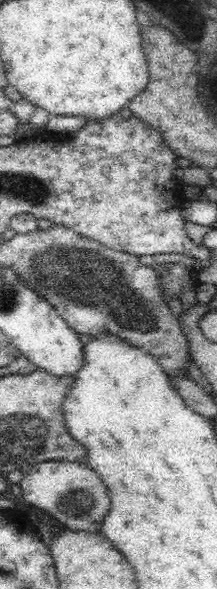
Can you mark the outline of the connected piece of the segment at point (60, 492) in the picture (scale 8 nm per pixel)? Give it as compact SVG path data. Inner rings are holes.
M44 461L23 474L19 482L24 503L46 512L65 530L100 534L100 521L108 513L108 487L92 469L70 461Z

